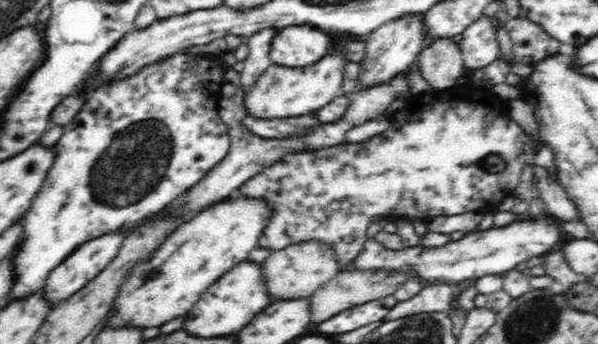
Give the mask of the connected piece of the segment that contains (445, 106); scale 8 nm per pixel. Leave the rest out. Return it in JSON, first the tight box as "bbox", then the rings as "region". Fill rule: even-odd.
{"bbox":[236,81,557,269],"region":[[[473,81],[456,83],[454,86],[438,92],[421,92],[410,95],[406,108],[403,108],[402,111],[396,111],[390,116],[390,120],[389,129],[383,133],[379,133],[379,135],[375,135],[375,137],[371,137],[371,139],[357,143],[345,142],[335,147],[319,148],[313,151],[301,151],[299,153],[285,155],[283,159],[273,163],[271,167],[266,167],[261,173],[254,175],[249,181],[243,183],[236,192],[239,197],[244,197],[244,199],[267,200],[269,202],[269,208],[271,208],[271,221],[267,223],[263,235],[259,237],[258,246],[275,251],[282,250],[284,247],[302,241],[319,240],[327,243],[327,246],[331,246],[331,249],[335,250],[339,266],[346,269],[351,267],[354,259],[362,250],[367,237],[365,229],[373,221],[373,217],[377,217],[377,215],[399,215],[399,217],[405,215],[405,217],[411,217],[411,219],[419,218],[427,224],[432,217],[459,215],[460,213],[467,212],[490,214],[497,209],[497,206],[504,199],[513,197],[513,191],[517,187],[519,179],[523,179],[523,175],[521,175],[523,167],[527,167],[527,164],[537,164],[539,167],[547,168],[547,171],[550,171],[551,174],[557,173],[551,147],[544,143],[538,150],[533,150],[531,147],[531,138],[523,132],[523,127],[520,127],[519,123],[511,118],[511,107],[508,105],[508,101],[496,97],[495,94],[490,93],[489,89],[485,90],[476,87]],[[491,154],[499,155],[504,159],[505,168],[503,171],[490,173],[485,170],[485,159]]]}

